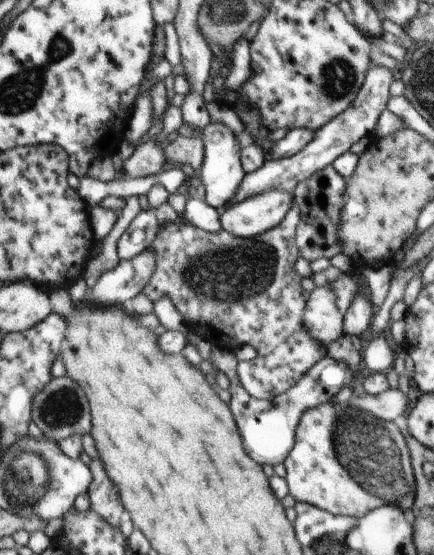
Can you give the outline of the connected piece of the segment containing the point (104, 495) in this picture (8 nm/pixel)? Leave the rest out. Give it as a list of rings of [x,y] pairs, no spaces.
[[[98,456],[91,458],[88,468],[93,476],[91,486],[86,492],[89,498],[89,509],[95,514],[99,514],[113,528],[117,528],[120,520],[125,517],[123,516],[125,512],[119,504],[119,496],[117,496],[113,484],[107,479]]]

